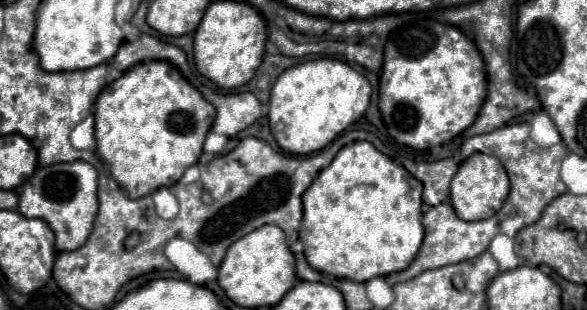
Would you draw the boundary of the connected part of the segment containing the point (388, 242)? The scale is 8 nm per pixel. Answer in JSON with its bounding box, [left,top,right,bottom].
[300,141,424,283]

